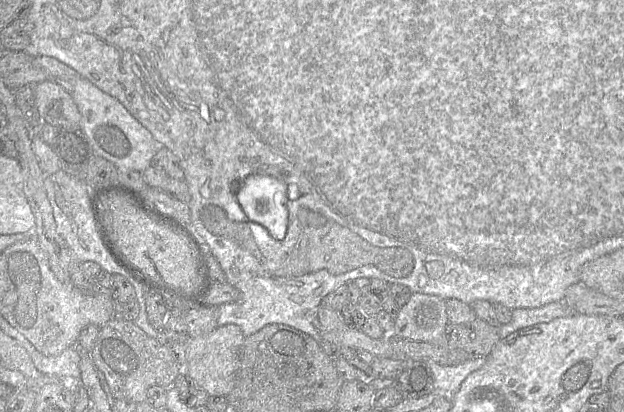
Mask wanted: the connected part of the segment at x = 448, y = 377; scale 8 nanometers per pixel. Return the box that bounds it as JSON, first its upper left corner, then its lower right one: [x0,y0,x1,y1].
[425,357,486,396]

